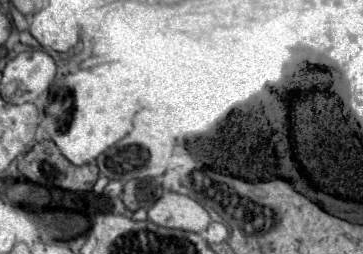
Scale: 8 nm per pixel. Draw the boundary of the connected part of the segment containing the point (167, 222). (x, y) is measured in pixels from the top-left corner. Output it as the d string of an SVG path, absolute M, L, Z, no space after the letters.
M165 192L149 208L147 218L163 228L179 228L187 232L203 232L211 222L207 210L201 204L177 192Z

